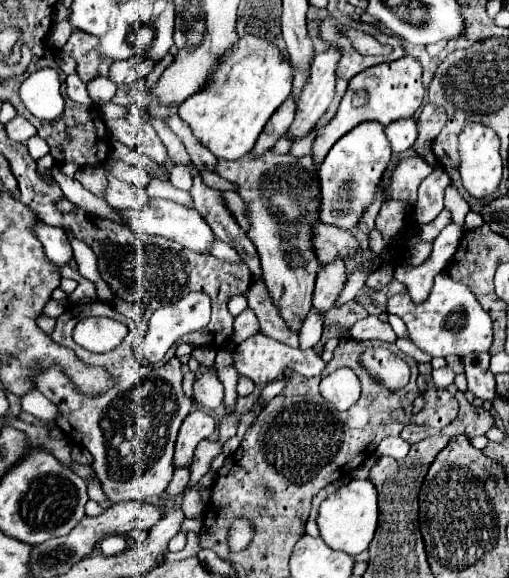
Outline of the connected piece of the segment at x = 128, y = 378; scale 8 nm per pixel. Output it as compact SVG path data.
M94 302L86 306L72 306L66 314L56 320L56 328L52 332L52 340L72 348L86 364L104 366L112 376L118 378L118 386L108 390L102 396L86 398L80 394L74 384L60 370L46 370L38 378L38 390L56 404L58 418L56 426L62 430L66 440L76 446L88 448L94 456L92 468L98 474L104 494L110 502L126 502L126 500L146 500L152 496L160 496L168 482L172 480L172 456L178 430L182 420L188 416L192 398L186 398L182 390L182 370L180 360L172 358L172 362L162 368L142 366L134 354L130 338L126 338L118 346L118 354L106 356L82 356L82 348L72 340L72 330L82 316L110 316L118 318L116 310L106 302Z

